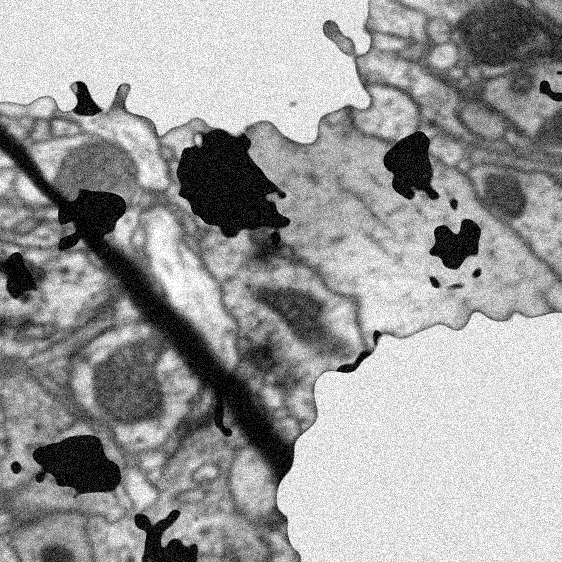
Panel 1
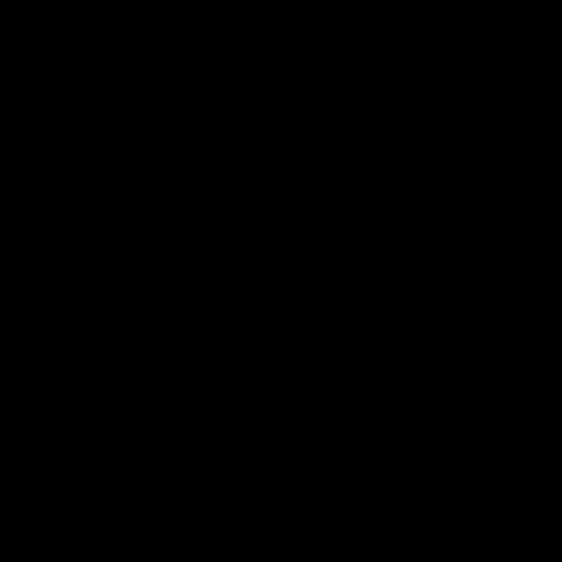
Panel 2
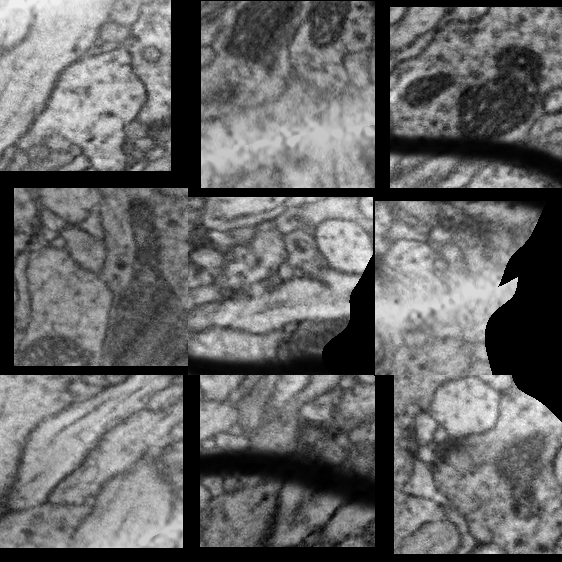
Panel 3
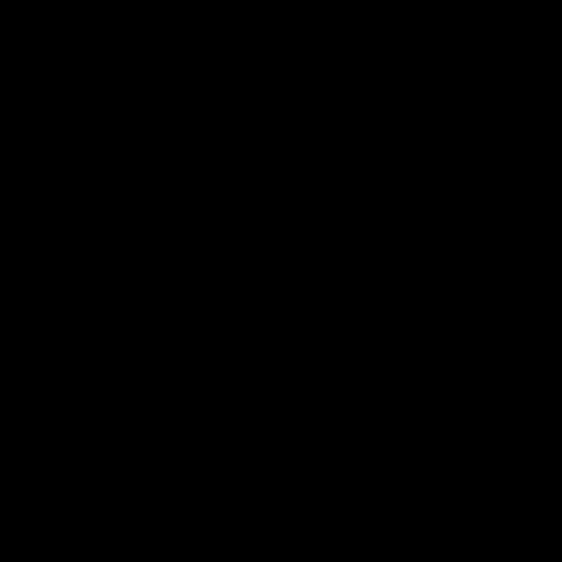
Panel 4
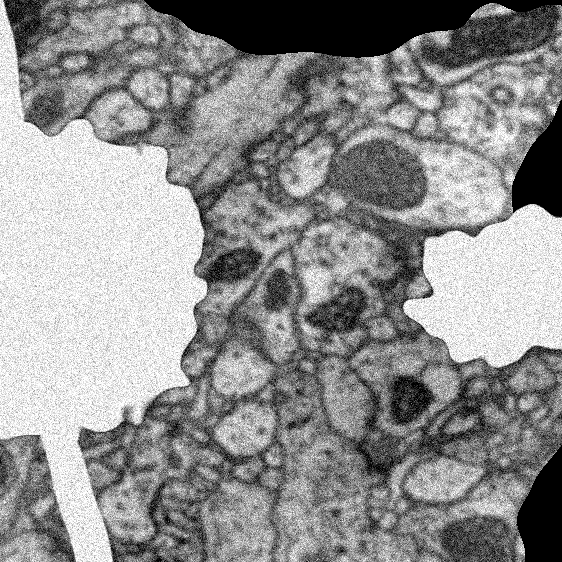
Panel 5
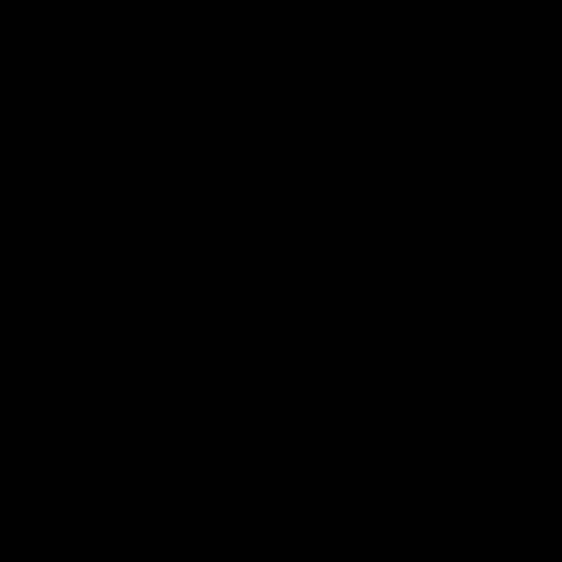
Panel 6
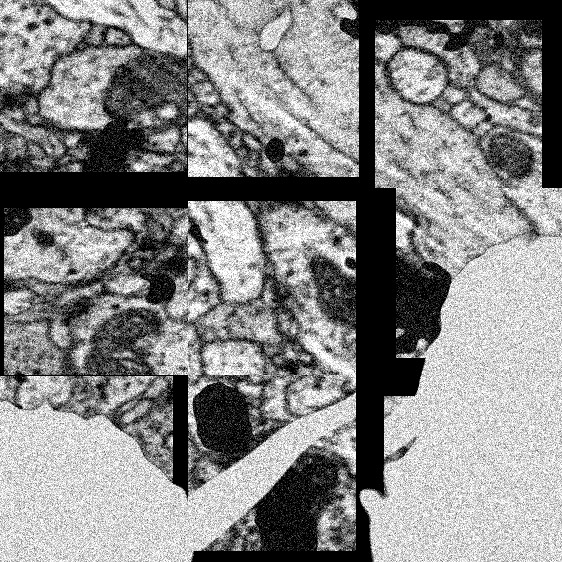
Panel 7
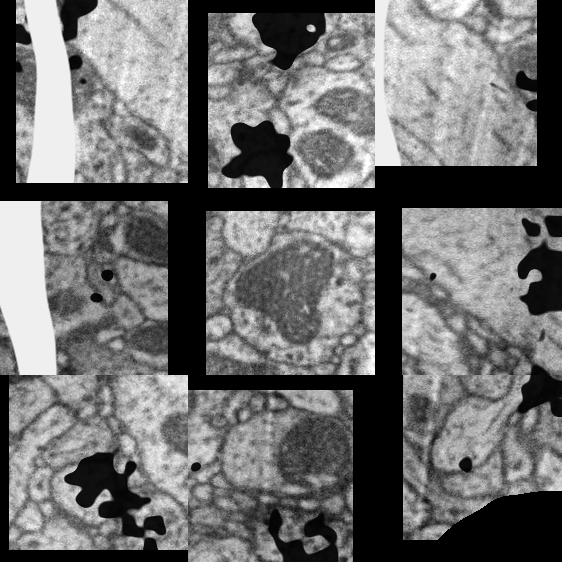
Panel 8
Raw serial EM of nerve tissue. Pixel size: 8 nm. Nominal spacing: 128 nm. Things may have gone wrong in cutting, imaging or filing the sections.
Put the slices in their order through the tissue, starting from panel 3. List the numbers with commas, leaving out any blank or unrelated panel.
3, 5, 1, 7, 8

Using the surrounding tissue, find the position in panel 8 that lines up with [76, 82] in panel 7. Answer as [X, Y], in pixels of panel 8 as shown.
[244, 451]

